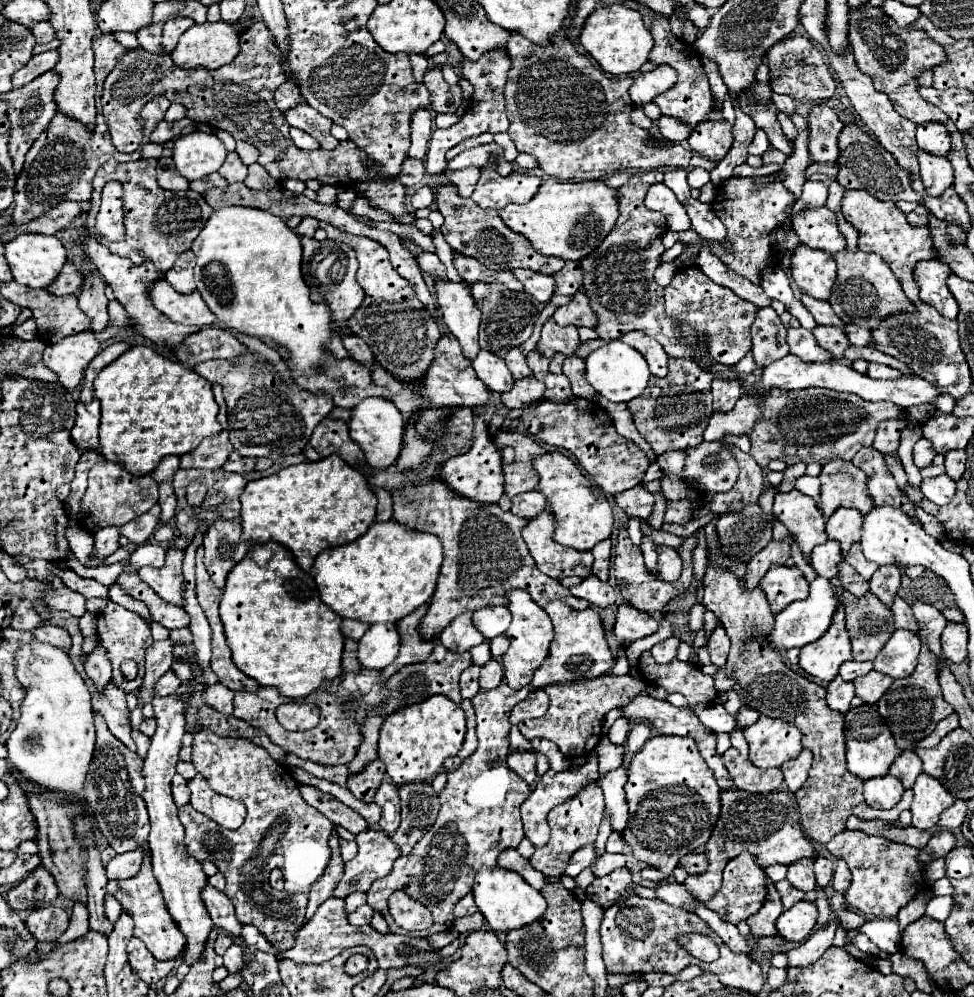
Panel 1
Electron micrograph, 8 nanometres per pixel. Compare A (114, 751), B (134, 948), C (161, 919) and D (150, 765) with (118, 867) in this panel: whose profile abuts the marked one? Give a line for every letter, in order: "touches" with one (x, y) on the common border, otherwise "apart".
A: touches (131, 850)
B: apart
C: touches (136, 874)
D: touches (148, 847)

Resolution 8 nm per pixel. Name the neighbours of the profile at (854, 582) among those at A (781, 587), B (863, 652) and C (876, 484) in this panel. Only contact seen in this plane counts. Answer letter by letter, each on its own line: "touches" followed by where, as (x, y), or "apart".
A: apart
B: touches (854, 594)
C: apart

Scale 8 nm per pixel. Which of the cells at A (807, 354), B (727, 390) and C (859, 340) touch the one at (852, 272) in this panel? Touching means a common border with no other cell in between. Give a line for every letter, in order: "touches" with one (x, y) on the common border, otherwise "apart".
A: apart
B: apart
C: touches (859, 326)

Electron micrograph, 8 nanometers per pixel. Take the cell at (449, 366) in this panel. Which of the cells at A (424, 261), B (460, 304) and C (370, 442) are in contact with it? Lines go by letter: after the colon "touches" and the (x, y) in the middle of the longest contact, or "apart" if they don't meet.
A: apart
B: touches (461, 347)
C: touches (397, 408)

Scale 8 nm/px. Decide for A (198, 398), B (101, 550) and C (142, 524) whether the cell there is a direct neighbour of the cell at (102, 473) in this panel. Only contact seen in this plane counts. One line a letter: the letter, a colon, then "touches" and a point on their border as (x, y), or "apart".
A: touches (125, 468)
B: touches (106, 526)
C: touches (139, 515)

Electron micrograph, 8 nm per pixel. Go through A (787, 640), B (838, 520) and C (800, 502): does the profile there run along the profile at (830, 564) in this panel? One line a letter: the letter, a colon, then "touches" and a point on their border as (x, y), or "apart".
A: touches (823, 577)
B: touches (837, 542)
C: touches (813, 547)

